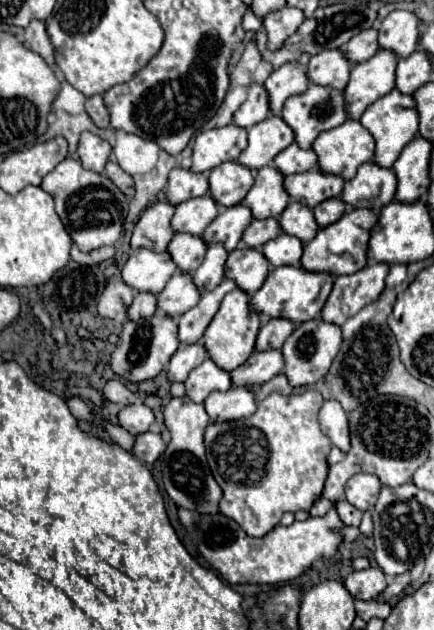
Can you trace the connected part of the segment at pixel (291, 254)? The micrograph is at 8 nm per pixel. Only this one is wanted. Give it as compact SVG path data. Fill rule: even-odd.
M280 234L278 238L266 242L264 256L272 266L300 266L304 244L298 238L292 238L290 234Z

